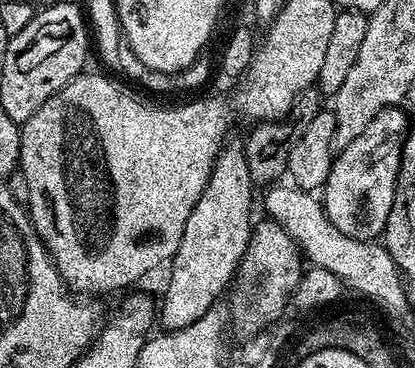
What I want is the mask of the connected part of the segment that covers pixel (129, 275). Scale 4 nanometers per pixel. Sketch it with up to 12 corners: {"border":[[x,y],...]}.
{"border":[[81,72],[20,127],[69,291],[171,263],[232,126]]}

